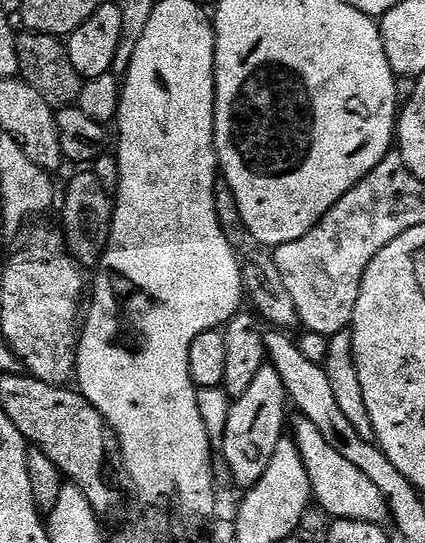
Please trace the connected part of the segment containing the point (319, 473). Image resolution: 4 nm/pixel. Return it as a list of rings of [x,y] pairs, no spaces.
[[[298,418],[292,433],[294,444],[300,450],[304,470],[308,470],[310,491],[316,504],[334,520],[359,520],[369,524],[382,524],[388,513],[384,498],[374,482],[360,469],[348,462],[338,451],[332,450],[316,426],[305,418]]]

